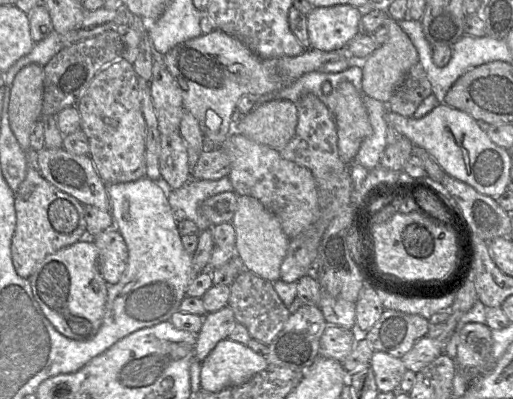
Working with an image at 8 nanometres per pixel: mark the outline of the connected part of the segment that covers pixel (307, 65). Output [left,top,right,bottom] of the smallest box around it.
[164,29,354,147]

